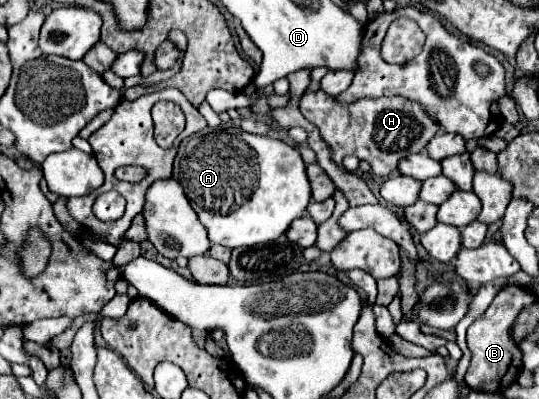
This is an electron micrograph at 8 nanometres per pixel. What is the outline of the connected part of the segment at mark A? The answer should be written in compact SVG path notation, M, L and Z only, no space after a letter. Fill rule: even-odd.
M239 126L193 136L185 142L179 154L179 182L185 190L189 204L197 212L201 224L207 228L209 240L213 244L223 244L229 248L255 246L277 240L285 232L289 240L303 248L313 246L317 240L317 224L305 214L307 204L311 202L311 186L307 180L305 162L301 160L301 154L293 146L281 140L249 134L243 132Z

